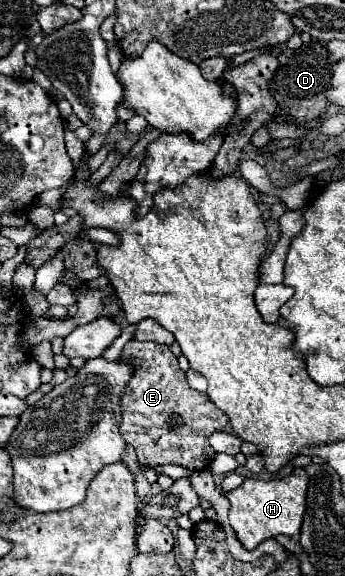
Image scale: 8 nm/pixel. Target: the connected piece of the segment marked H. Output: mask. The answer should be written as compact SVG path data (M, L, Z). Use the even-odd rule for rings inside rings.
M293 469L291 475L281 477L281 479L263 481L257 477L249 477L243 481L243 485L225 493L231 503L231 509L229 509L231 527L245 549L255 549L261 541L277 537L279 533L293 537L301 531L307 481L309 479L307 479L305 469Z

